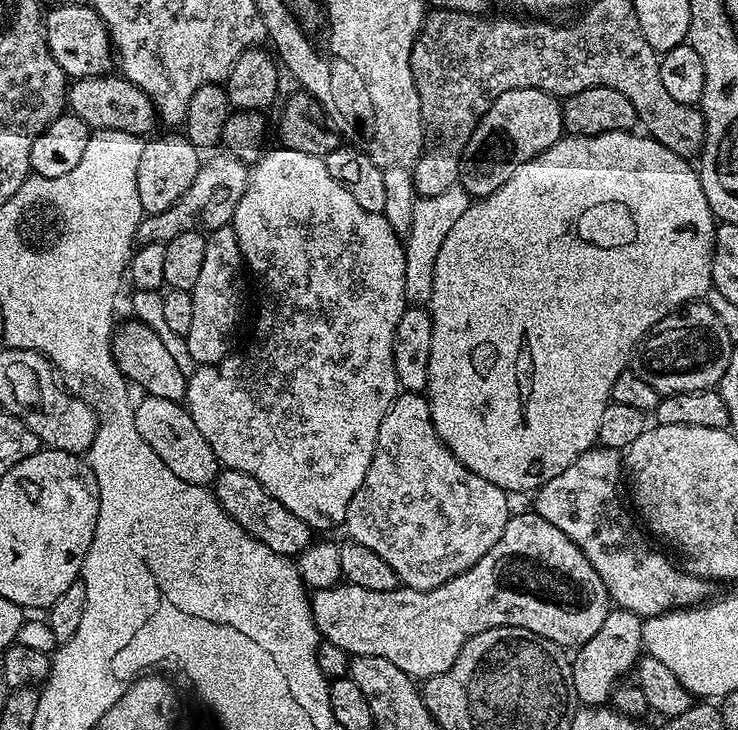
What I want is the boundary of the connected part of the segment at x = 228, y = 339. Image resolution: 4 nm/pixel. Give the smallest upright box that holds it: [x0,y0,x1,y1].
[186,226,246,366]

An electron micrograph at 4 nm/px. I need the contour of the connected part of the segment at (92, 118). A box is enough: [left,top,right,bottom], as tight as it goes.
[67,74,158,137]

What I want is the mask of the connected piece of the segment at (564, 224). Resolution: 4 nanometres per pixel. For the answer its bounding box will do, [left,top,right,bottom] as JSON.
[426,131,718,494]

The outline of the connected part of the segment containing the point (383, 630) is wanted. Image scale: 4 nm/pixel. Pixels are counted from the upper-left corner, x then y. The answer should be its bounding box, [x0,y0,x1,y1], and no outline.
[310,510,610,678]

